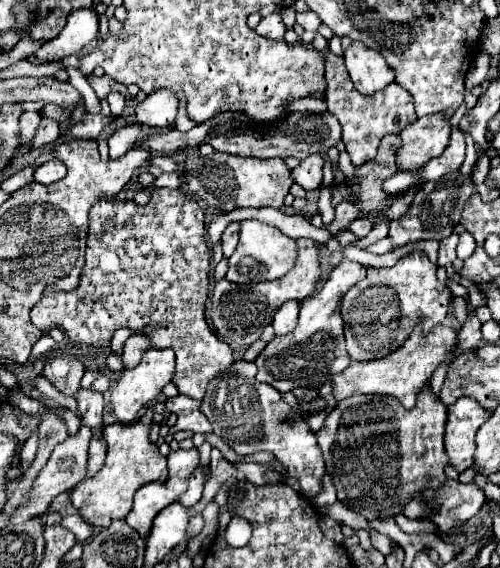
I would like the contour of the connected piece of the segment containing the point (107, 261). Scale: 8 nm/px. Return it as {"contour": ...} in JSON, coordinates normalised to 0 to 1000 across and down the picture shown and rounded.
{"contour":[[[322,331],[314,338],[306,338],[302,352],[294,363],[274,363],[266,352],[238,352],[238,349],[226,349],[226,352],[198,352],[194,359],[186,359],[182,373],[178,373],[178,412],[174,412],[174,447],[170,447],[170,468],[162,475],[162,489],[158,489],[158,500],[150,511],[142,514],[126,514],[126,511],[114,511],[114,504],[98,504],[98,511],[90,511],[82,532],[74,532],[74,539],[66,539],[62,546],[62,567],[94,585],[98,577],[106,574],[118,574],[126,577],[138,595],[146,602],[162,602],[162,606],[186,606],[186,609],[214,609],[226,595],[226,585],[238,581],[238,577],[266,577],[270,585],[286,585],[298,592],[298,599],[306,602],[306,613],[342,613],[354,627],[354,648],[350,648],[350,662],[346,662],[346,676],[358,683],[358,694],[370,694],[378,701],[406,701],[410,697],[410,687],[418,680],[418,673],[438,662],[438,658],[450,658],[462,644],[466,644],[466,623],[462,623],[462,613],[454,606],[446,606],[442,599],[434,599],[434,592],[422,585],[422,577],[414,574],[410,567],[410,532],[414,532],[414,518],[418,518],[418,475],[422,475],[422,465],[418,465],[418,437],[410,430],[410,398],[406,398],[406,370],[402,363],[378,349],[374,342],[366,342],[362,335],[334,335],[334,331]]]}

